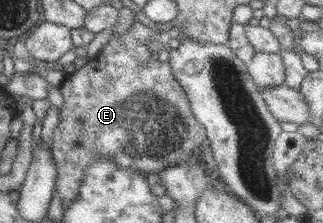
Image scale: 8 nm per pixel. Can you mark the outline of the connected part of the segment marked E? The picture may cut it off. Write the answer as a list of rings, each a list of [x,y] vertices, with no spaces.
[[[132,19],[128,26],[129,28],[127,31],[124,31],[120,36],[110,38],[106,45],[98,51],[94,57],[90,57],[82,67],[75,67],[75,70],[71,74],[62,75],[56,79],[64,104],[60,107],[60,121],[52,132],[49,149],[50,153],[52,153],[54,169],[56,169],[56,178],[54,178],[54,195],[58,195],[61,201],[68,201],[74,198],[76,192],[78,192],[78,184],[80,184],[82,178],[84,178],[84,168],[86,168],[86,166],[88,166],[98,154],[108,156],[108,158],[110,158],[110,160],[122,170],[132,168],[146,177],[148,174],[160,172],[163,169],[166,169],[166,167],[172,167],[178,165],[178,163],[184,163],[184,161],[189,159],[191,155],[198,153],[200,143],[205,139],[205,129],[196,121],[196,119],[194,119],[184,90],[174,79],[170,65],[168,65],[167,62],[160,62],[155,59],[150,50],[151,44],[157,44],[158,39],[160,39],[160,33],[155,32]]]

